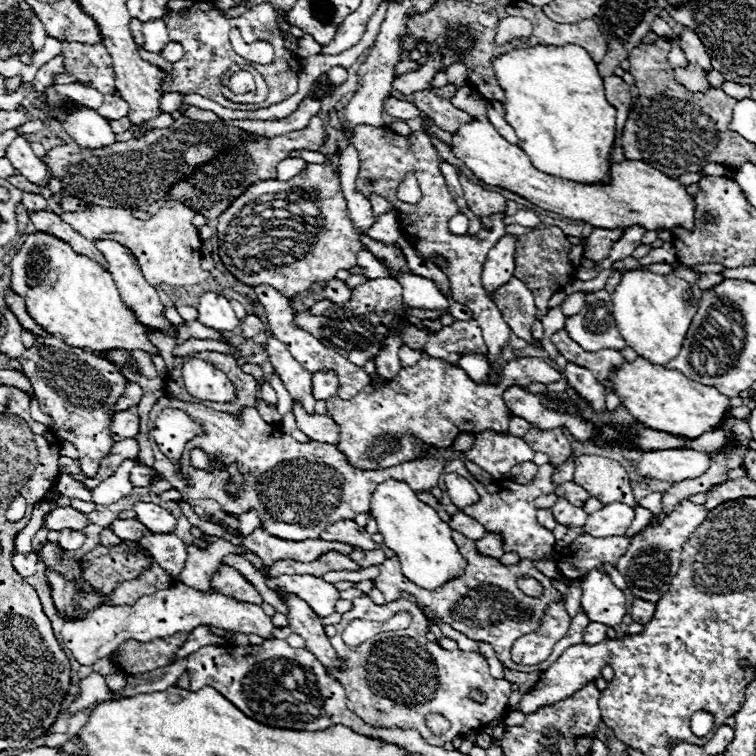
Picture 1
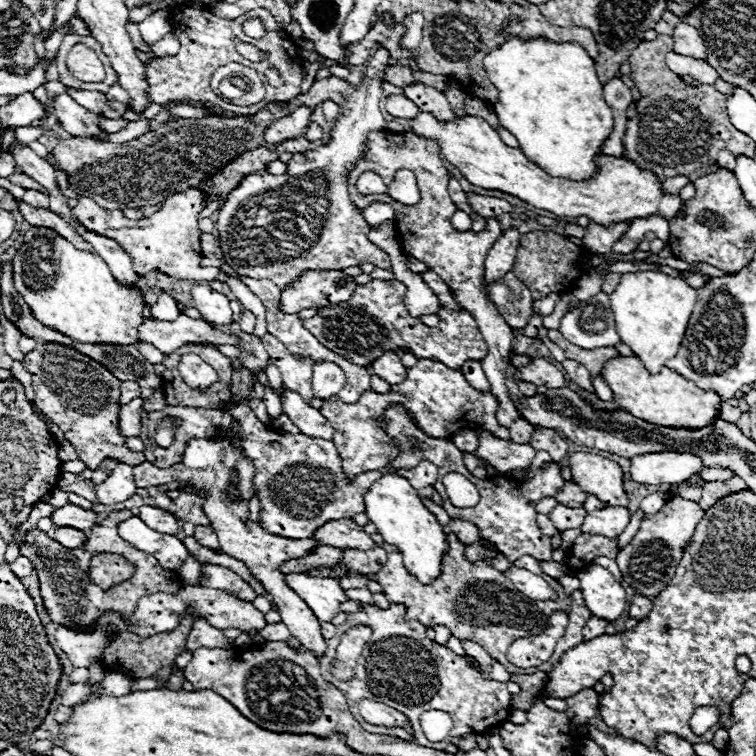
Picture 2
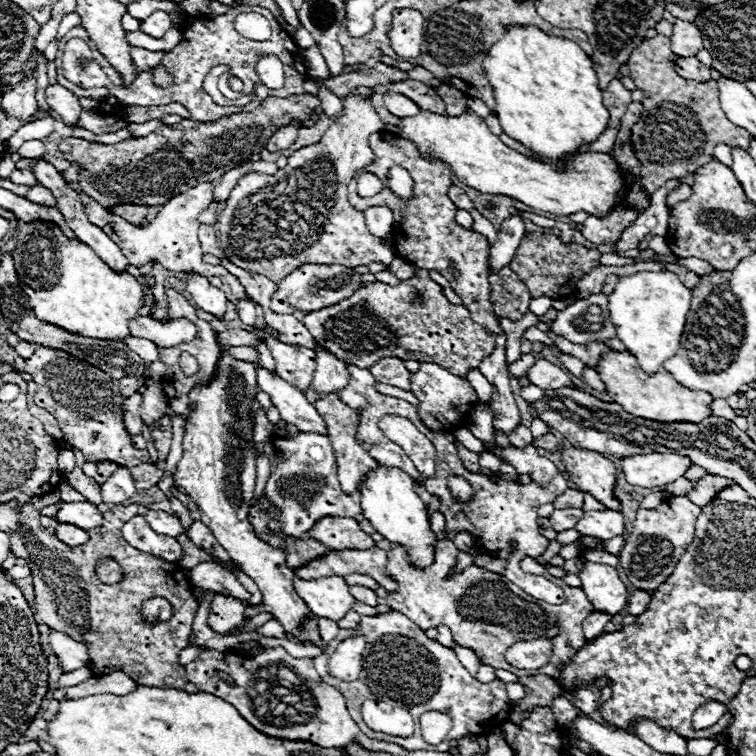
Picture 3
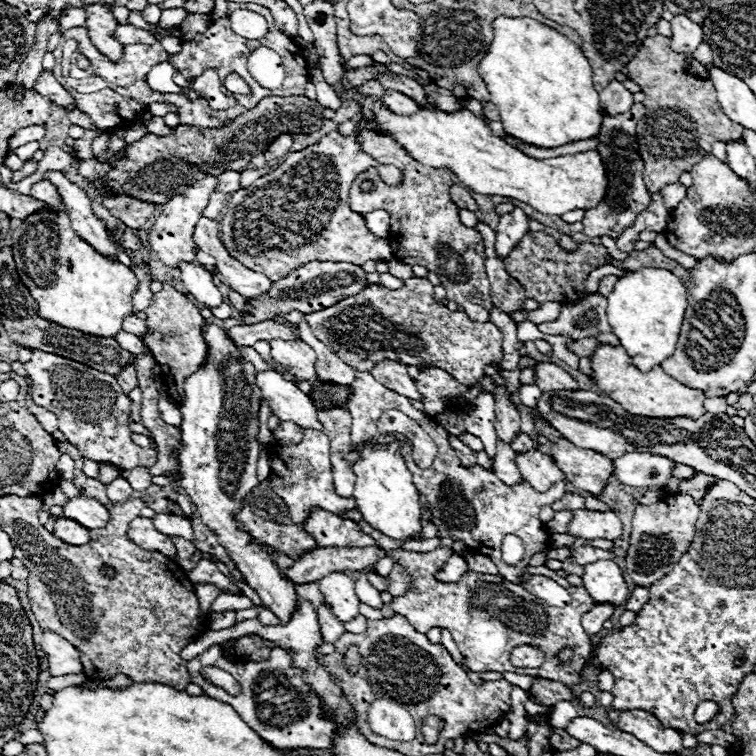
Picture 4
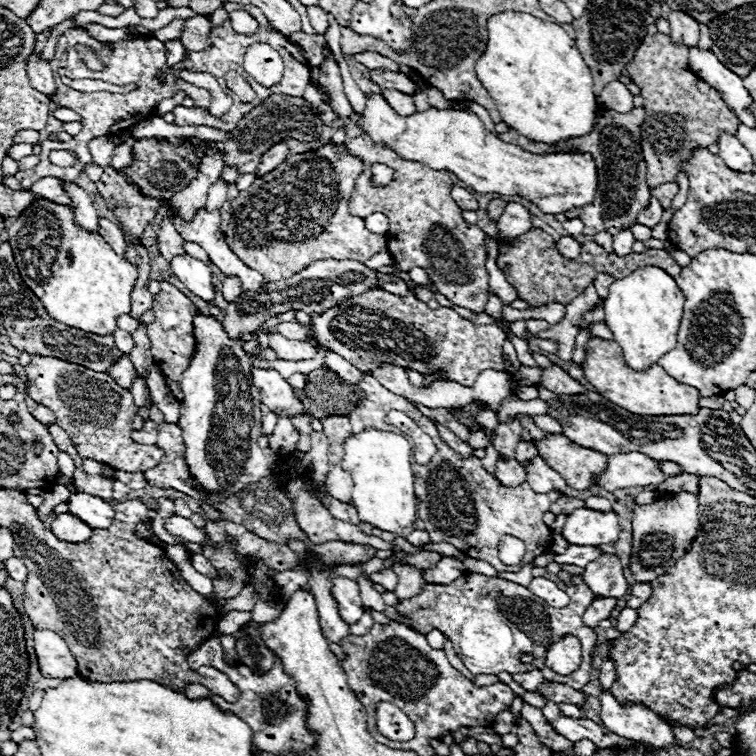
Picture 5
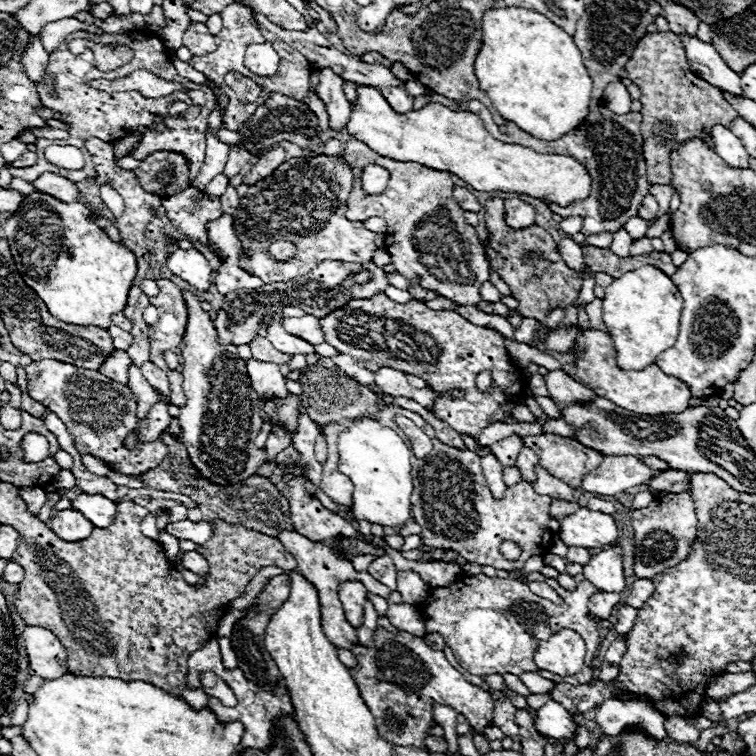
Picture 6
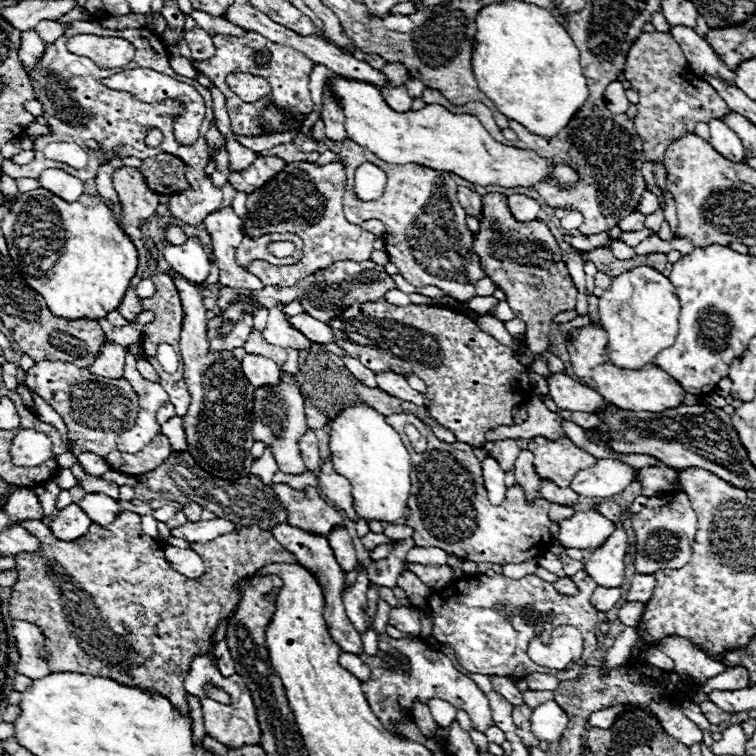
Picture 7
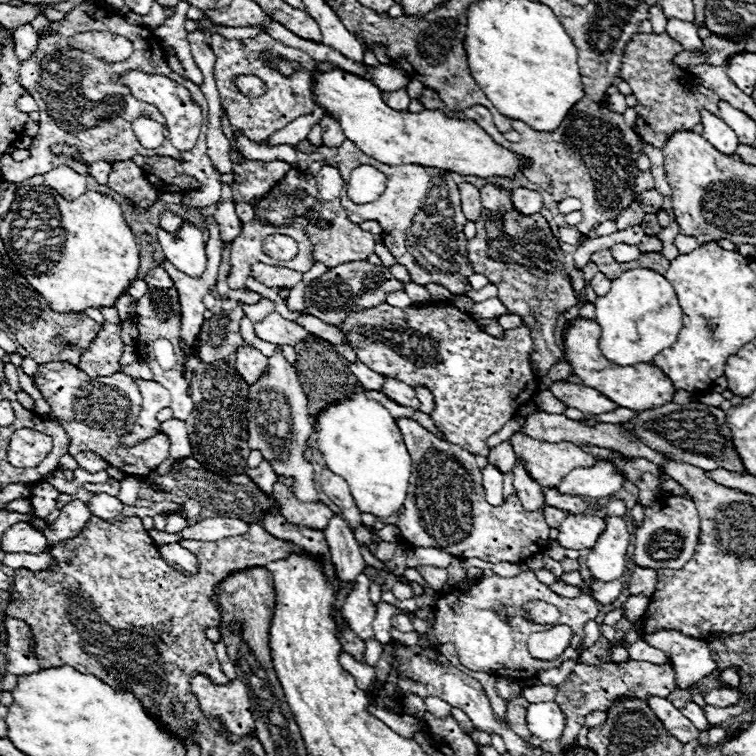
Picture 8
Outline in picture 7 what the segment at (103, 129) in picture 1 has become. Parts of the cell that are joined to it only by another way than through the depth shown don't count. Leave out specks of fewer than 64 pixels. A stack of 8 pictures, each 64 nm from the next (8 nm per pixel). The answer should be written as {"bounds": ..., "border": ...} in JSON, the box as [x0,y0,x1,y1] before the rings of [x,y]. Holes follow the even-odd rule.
{"bounds":[18,30,44,70],"border":[[[24,30],[20,44],[22,46],[18,50],[18,58],[30,70],[30,66],[34,66],[34,62],[38,62],[38,58],[42,58],[44,42],[40,40],[40,36],[34,30]]]}

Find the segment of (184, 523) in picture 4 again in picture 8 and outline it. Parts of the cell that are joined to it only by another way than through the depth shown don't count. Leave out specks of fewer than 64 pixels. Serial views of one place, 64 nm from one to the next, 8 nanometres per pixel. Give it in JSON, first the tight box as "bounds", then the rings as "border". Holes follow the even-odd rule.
{"bounds":[178,516,248,542],"border":[[[214,516],[214,518],[202,518],[194,526],[186,526],[182,532],[178,532],[178,536],[212,542],[212,540],[220,540],[220,538],[228,538],[228,536],[246,534],[246,530],[248,530],[248,524],[238,518]]]}

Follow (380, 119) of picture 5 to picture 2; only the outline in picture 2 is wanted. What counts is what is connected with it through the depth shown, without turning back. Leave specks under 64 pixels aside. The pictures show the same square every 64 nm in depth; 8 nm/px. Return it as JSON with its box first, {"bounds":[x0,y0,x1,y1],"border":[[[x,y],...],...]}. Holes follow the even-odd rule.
{"bounds":[410,112,682,224],"border":[[[420,112],[410,120],[410,130],[416,136],[434,140],[440,146],[440,152],[446,160],[460,170],[460,174],[474,186],[486,190],[500,190],[512,194],[536,208],[550,210],[558,216],[586,216],[598,224],[644,218],[646,214],[662,214],[668,220],[676,216],[682,206],[678,194],[664,196],[662,182],[656,180],[652,172],[642,172],[634,162],[614,156],[596,156],[598,172],[586,180],[558,178],[544,172],[540,166],[530,162],[522,150],[506,146],[498,132],[490,128],[480,116],[462,116],[450,122],[440,122],[430,112]]]}

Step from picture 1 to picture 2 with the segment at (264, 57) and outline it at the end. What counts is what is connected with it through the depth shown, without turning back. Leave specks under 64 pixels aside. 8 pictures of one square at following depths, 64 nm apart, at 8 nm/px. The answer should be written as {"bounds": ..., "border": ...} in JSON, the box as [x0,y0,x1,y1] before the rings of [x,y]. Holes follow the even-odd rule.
{"bounds":[236,42,264,62],"border":[[[236,42],[236,48],[238,48],[238,52],[240,52],[244,58],[248,58],[248,60],[256,60],[256,62],[262,62],[262,60],[264,60],[264,58],[260,58],[258,50],[256,50],[254,46],[250,46],[250,44]]]}

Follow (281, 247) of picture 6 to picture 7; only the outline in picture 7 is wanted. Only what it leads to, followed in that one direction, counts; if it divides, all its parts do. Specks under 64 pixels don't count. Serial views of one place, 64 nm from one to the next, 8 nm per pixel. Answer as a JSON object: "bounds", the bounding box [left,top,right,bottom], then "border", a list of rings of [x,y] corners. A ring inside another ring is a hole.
{"bounds":[236,234,304,268],"border":[[[262,234],[260,238],[250,238],[250,236],[244,236],[240,246],[236,248],[236,262],[242,266],[242,268],[248,268],[250,262],[254,260],[266,260],[270,264],[282,264],[282,266],[290,266],[290,264],[296,264],[298,258],[302,256],[302,248],[304,248],[304,240],[296,234]],[[276,241],[291,241],[296,244],[296,252],[290,256],[290,258],[274,258],[268,250],[266,250],[266,244]]]}

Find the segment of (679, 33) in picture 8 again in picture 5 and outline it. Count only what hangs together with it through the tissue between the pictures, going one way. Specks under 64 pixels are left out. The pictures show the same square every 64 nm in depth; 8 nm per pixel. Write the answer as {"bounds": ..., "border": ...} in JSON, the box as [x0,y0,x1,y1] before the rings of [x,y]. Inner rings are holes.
{"bounds":[688,46,754,126],"border":[[[690,46],[688,52],[690,52],[690,70],[694,70],[694,74],[698,74],[698,78],[702,78],[704,82],[710,82],[710,86],[714,86],[722,94],[722,98],[726,98],[726,104],[734,110],[734,114],[738,114],[740,122],[744,122],[746,126],[754,126],[752,114],[746,112],[746,108],[754,100],[744,88],[742,78],[732,70],[728,70],[712,50]]]}

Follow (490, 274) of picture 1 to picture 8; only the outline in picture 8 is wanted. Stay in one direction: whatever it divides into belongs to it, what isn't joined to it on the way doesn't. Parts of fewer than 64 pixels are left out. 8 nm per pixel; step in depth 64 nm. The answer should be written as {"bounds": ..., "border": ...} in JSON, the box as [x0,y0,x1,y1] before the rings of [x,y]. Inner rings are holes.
{"bounds":[512,188,544,214],"border":[[[516,188],[512,192],[512,202],[516,210],[522,210],[522,214],[536,214],[544,206],[542,194],[538,190],[528,190],[528,188]]]}

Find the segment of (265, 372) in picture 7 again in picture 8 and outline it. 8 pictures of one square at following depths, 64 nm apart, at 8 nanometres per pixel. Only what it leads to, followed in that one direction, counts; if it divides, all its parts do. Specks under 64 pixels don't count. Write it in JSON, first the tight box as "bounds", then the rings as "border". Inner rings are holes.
{"bounds":[236,346,266,384],"border":[[[238,346],[236,348],[236,372],[250,384],[258,380],[258,374],[266,370],[266,356],[262,356],[254,346]]]}

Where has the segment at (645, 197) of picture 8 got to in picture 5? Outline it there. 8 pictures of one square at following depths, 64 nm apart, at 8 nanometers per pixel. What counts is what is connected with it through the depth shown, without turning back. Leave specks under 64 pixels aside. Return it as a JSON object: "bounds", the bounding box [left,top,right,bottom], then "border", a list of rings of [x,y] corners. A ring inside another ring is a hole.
{"bounds":[638,196,664,228],"border":[[[652,196],[650,198],[650,202],[648,202],[648,206],[642,210],[642,214],[638,214],[638,222],[640,224],[644,224],[644,226],[648,226],[648,228],[652,228],[654,224],[658,224],[658,220],[662,218],[662,212],[664,212],[664,208],[660,206],[660,202]]]}

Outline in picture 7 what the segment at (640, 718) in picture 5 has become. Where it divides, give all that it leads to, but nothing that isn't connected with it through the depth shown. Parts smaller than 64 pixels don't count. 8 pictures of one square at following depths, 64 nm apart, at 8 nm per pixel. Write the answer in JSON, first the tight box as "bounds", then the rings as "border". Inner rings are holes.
{"bounds":[588,704,626,728],"border":[[[620,704],[620,706],[610,706],[610,708],[606,708],[606,710],[592,712],[592,714],[588,716],[588,724],[590,724],[590,726],[596,726],[596,728],[610,728],[612,722],[614,722],[614,718],[616,718],[622,710],[626,710],[626,706]]]}

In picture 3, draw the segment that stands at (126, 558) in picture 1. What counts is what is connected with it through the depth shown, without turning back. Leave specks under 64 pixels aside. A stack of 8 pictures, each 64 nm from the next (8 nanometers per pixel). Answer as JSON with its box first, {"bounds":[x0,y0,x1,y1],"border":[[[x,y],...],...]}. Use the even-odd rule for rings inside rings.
{"bounds":[96,560,122,584],"border":[[[100,560],[96,566],[96,574],[98,574],[98,580],[104,584],[114,584],[122,578],[120,566],[114,560]]]}

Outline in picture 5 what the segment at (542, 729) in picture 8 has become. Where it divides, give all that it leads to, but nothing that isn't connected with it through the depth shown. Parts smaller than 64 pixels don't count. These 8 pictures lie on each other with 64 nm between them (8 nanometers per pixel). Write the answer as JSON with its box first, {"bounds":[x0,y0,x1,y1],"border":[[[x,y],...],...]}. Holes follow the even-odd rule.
{"bounds":[542,702,630,748],"border":[[[548,702],[544,708],[542,708],[542,714],[546,718],[546,722],[560,734],[564,736],[566,740],[570,742],[578,742],[582,738],[590,738],[598,748],[606,748],[606,746],[618,746],[618,748],[626,748],[630,746],[630,740],[628,738],[618,738],[616,734],[608,734],[604,732],[598,724],[594,724],[592,720],[574,720],[574,718],[568,718],[560,712],[560,706],[554,704],[554,702]]]}

